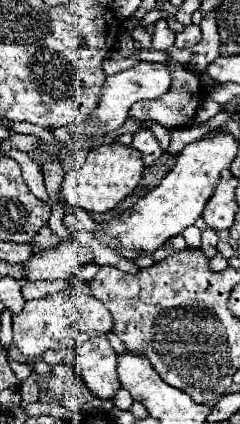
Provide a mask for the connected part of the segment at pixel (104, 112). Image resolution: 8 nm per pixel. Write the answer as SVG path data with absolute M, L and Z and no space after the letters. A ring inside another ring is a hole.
M142 61L142 63L138 63L136 67L132 67L128 71L120 71L120 73L116 73L116 75L112 75L112 77L106 79L104 93L102 93L102 99L100 99L100 105L96 107L96 111L88 119L76 123L78 127L76 125L74 127L68 125L68 127L56 129L54 137L56 137L58 143L66 145L68 149L82 151L82 141L84 139L94 137L94 135L104 135L108 131L116 131L128 119L128 109L136 101L140 101L140 99L156 99L156 97L168 93L170 83L172 83L172 75L170 75L170 65L168 63L148 63L148 61ZM72 133L78 133L80 141L74 141Z

